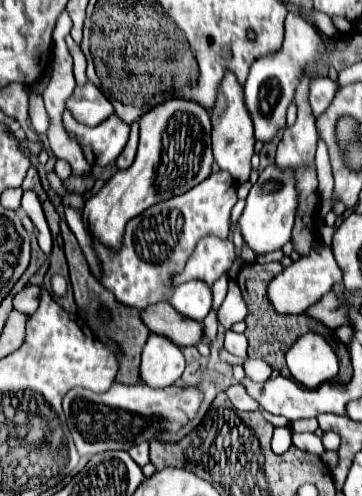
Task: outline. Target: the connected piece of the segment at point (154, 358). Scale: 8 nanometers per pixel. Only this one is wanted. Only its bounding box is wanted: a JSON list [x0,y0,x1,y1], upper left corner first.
[141,334,185,388]

